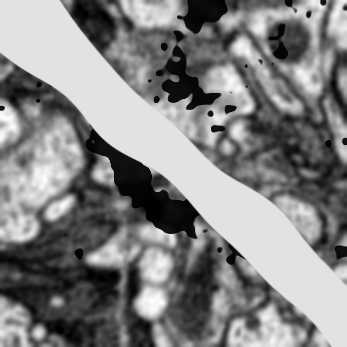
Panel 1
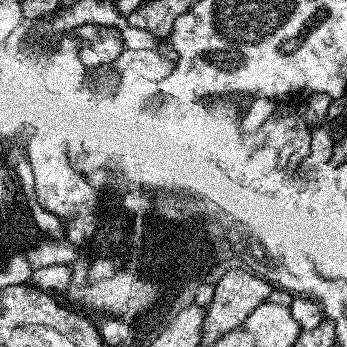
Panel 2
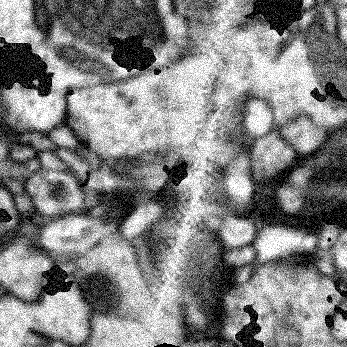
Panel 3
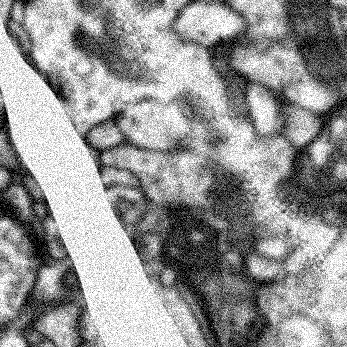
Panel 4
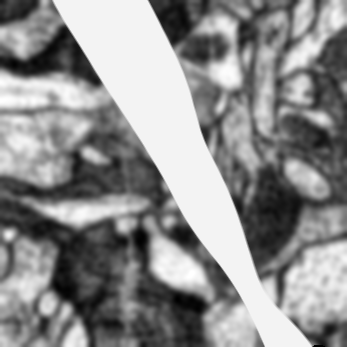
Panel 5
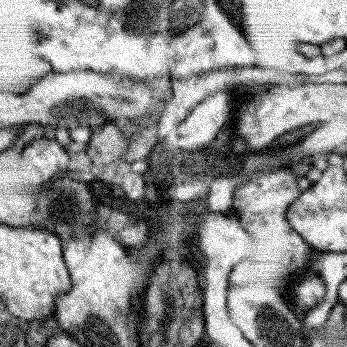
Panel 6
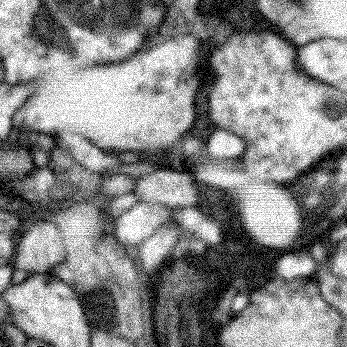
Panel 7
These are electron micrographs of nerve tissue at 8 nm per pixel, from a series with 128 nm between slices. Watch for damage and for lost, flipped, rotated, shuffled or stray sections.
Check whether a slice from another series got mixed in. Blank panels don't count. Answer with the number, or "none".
none

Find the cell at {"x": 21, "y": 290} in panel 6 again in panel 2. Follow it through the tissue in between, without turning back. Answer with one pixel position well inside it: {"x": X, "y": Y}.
{"x": 269, "y": 331}

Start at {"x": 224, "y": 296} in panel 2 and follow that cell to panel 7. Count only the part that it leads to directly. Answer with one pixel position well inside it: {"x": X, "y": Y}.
{"x": 41, "y": 247}

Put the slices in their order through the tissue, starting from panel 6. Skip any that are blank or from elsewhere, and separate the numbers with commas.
6, 5, 1, 7, 3, 4, 2

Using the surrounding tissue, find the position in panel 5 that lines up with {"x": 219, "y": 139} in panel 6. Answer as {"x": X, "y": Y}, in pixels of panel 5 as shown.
{"x": 82, "y": 169}

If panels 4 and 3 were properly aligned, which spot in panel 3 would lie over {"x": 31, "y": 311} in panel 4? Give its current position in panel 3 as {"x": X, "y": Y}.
{"x": 3, "y": 276}

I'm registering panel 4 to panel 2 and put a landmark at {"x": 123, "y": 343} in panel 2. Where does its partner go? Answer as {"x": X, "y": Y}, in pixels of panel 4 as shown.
{"x": 230, "y": 343}

